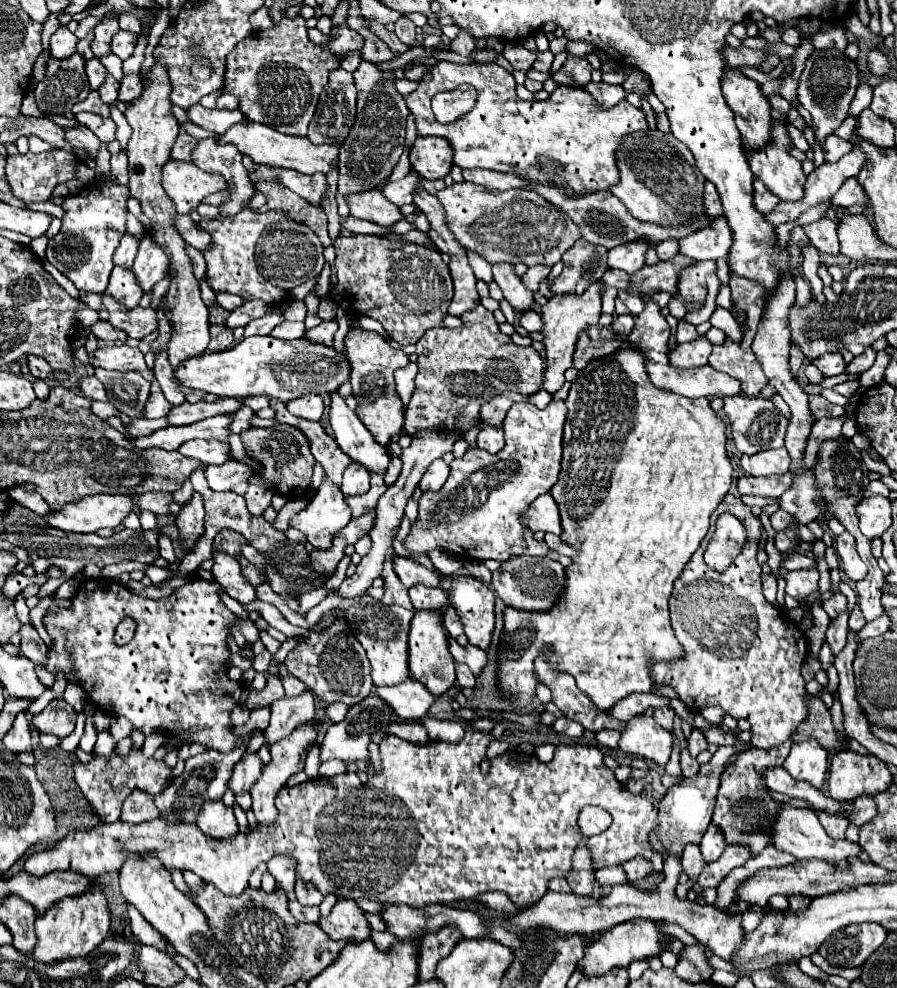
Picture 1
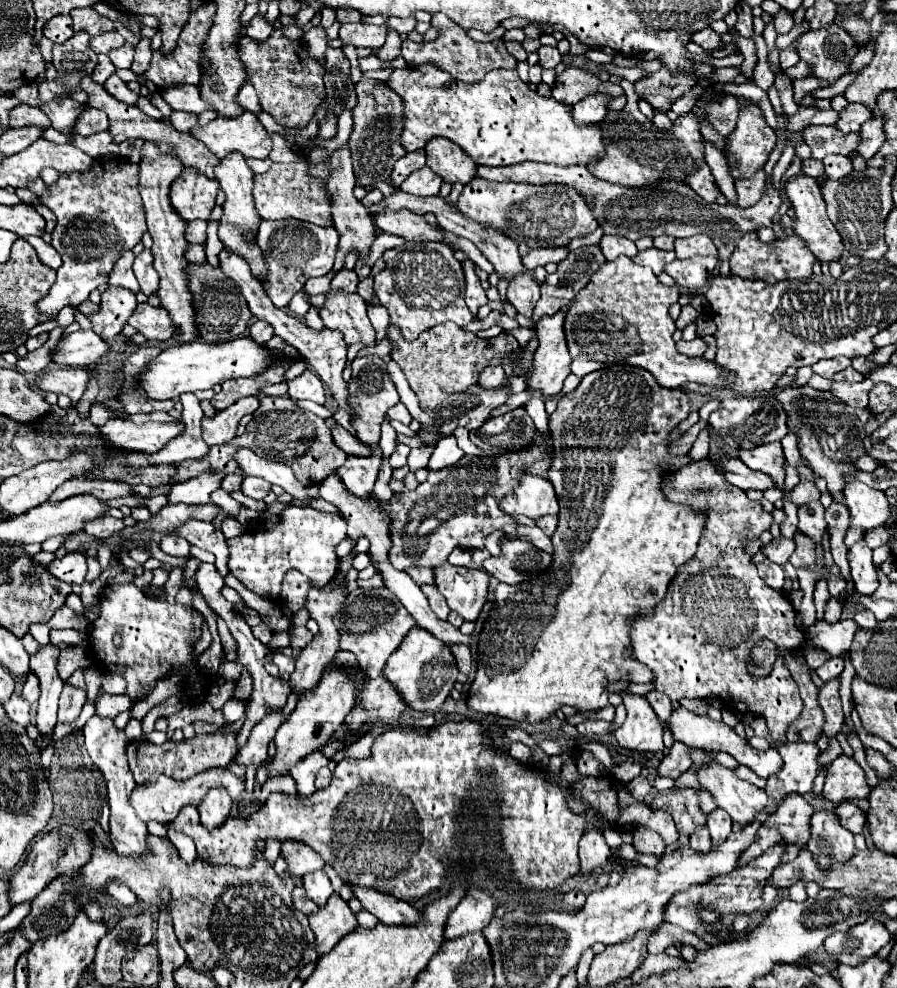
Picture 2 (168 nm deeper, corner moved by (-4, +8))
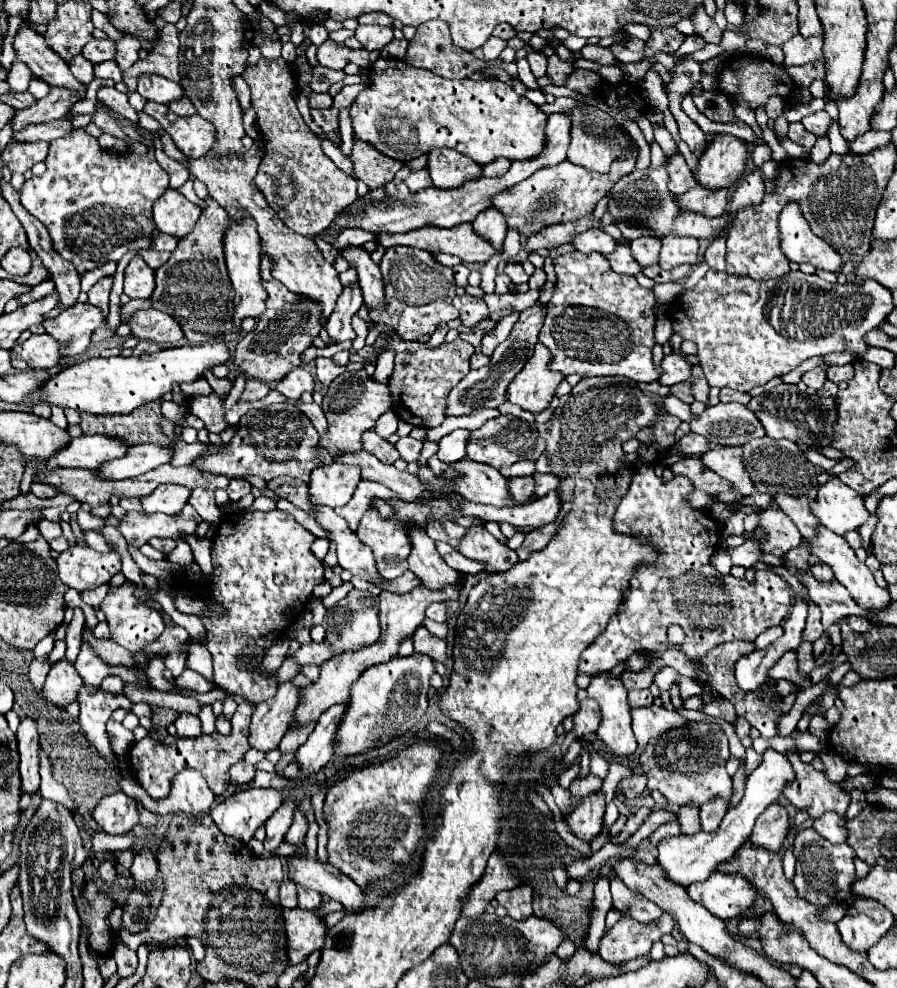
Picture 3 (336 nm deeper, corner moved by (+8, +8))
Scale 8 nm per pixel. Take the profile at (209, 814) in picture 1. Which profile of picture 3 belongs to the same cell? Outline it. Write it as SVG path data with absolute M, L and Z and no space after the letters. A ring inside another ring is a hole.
M182 770L180 774L174 776L174 782L170 782L170 794L162 800L150 798L138 784L132 782L132 778L124 776L122 780L122 790L128 796L138 796L144 804L144 808L152 814L190 814L190 816L200 816L208 814L212 810L212 804L216 800L214 792L208 788L206 780L198 770Z

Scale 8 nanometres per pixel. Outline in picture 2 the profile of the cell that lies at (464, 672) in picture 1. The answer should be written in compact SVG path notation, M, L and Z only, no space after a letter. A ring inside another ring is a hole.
M452 644L450 650L452 650L454 658L456 658L458 670L462 674L470 674L470 670L472 670L472 654L470 654L470 648L464 646L464 644Z

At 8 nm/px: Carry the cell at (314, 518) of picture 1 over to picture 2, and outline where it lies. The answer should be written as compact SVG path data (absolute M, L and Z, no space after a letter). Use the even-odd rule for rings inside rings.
M290 506L282 512L282 524L274 530L254 528L238 538L230 538L230 572L252 592L268 600L278 600L280 582L290 568L306 574L314 588L322 588L336 576L338 556L334 548L346 538L346 520L340 512L328 514L314 508Z

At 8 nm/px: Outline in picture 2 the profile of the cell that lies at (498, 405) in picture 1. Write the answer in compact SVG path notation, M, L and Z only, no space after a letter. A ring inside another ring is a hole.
M490 366L490 368L486 368L486 370L480 374L478 384L480 384L484 390L500 390L500 388L504 386L504 380L506 380L504 368L502 368L502 366Z

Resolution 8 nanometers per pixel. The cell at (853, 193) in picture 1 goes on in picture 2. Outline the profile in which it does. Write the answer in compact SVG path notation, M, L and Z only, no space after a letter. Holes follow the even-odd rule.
M830 154L830 156L826 156L822 162L824 162L824 166L826 166L826 176L828 176L830 180L844 178L846 174L852 174L852 170L854 170L848 156Z

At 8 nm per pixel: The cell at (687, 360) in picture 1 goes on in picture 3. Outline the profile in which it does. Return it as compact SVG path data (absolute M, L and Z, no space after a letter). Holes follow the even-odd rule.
M672 352L668 356L664 356L662 360L662 378L658 380L664 386L674 386L678 382L684 382L690 378L690 370L692 366L684 360L684 354L680 352Z

